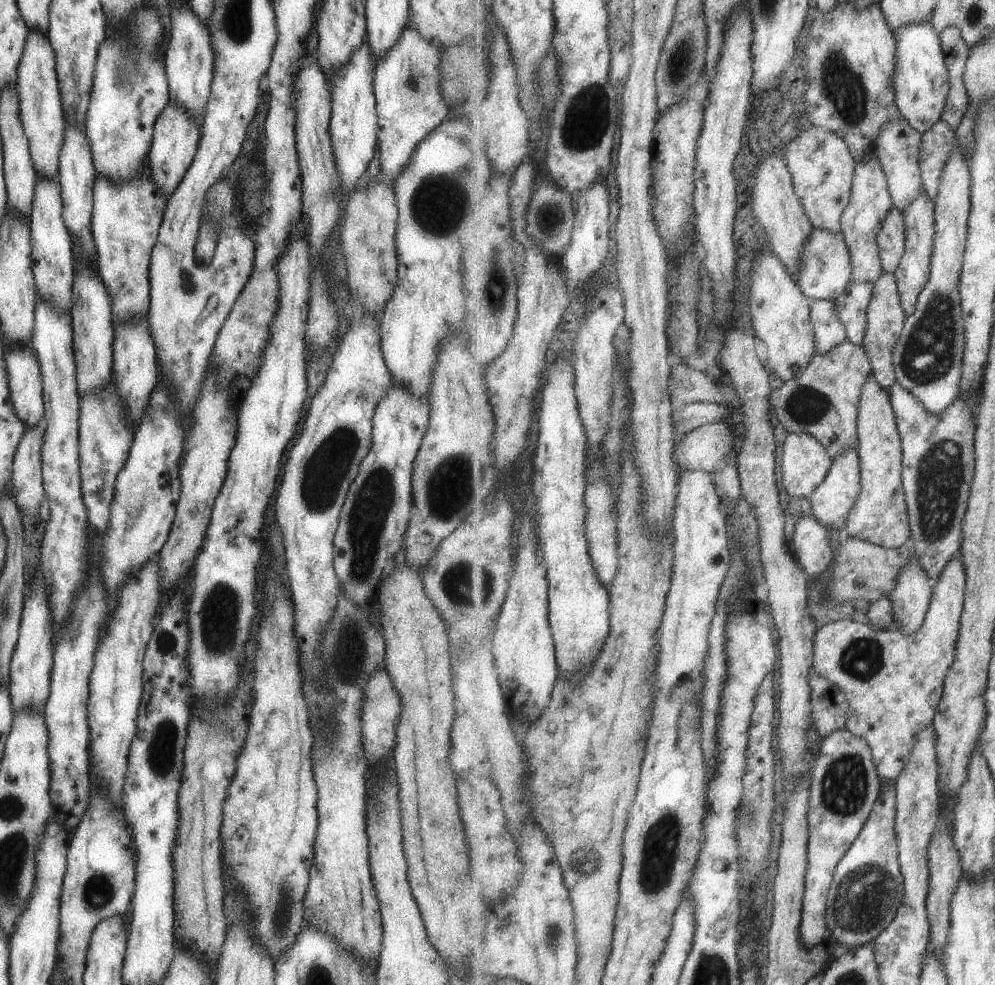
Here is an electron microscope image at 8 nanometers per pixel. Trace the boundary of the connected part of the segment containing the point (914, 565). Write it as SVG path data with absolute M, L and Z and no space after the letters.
M916 556L900 572L897 588L892 592L897 630L912 635L924 623L934 595L934 581Z

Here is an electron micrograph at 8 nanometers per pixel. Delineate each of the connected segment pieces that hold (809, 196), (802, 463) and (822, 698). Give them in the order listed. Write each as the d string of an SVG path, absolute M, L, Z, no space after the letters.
M813 127L788 142L786 163L793 177L794 189L815 229L842 234L842 216L849 206L856 160L842 136L829 129Z
M788 433L782 451L782 480L787 492L795 498L810 498L829 474L834 460L830 452L808 433Z
M816 670L810 672L810 685L814 704L813 725L824 740L846 728L850 701L846 692Z

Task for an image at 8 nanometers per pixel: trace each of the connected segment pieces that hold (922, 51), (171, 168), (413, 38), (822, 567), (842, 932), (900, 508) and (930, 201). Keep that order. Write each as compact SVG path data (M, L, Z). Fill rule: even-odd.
M929 21L904 26L895 35L898 41L898 64L894 76L896 103L901 116L923 135L942 120L951 88L939 35Z
M170 101L161 110L159 116L156 116L153 125L153 140L146 158L150 176L155 186L162 192L162 198L165 199L165 202L177 188L179 181L191 164L195 152L197 152L200 128L198 121L191 117L190 113L183 112L183 109L178 105L171 104Z
M408 22L403 28L395 44L376 64L372 82L380 166L377 179L389 182L391 188L394 178L411 158L415 145L443 120L452 119L451 109L438 89L438 62L442 51L419 36Z
M811 515L801 518L794 529L794 533L790 538L791 550L802 569L808 574L809 581L814 576L825 574L829 564L833 562L833 555L835 554L834 543L830 542L830 532L822 525L822 523Z
M885 780L870 819L834 872L826 906L828 935L851 950L871 945L894 922L906 895L896 832L897 800L895 782Z
M874 374L863 387L858 437L862 491L848 516L846 531L851 537L865 539L888 549L904 549L903 544L909 540L912 532L902 479L902 436L899 434L890 393L878 383Z
M925 190L922 195L912 202L905 210L906 217L906 251L898 271L894 274L898 280L900 295L902 296L902 307L907 316L915 314L918 306L919 295L922 294L927 283L930 282L932 273L932 258L934 255L934 238L936 237L936 202Z

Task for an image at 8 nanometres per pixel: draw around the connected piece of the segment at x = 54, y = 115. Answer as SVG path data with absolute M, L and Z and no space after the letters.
M40 31L27 33L23 54L16 70L15 84L18 98L18 117L23 134L28 140L29 154L37 175L55 177L58 173L58 158L63 142L64 120L54 71L54 52L46 34Z

